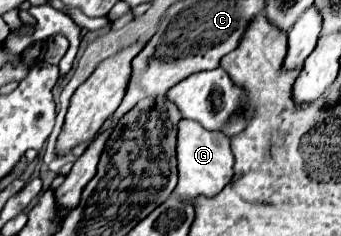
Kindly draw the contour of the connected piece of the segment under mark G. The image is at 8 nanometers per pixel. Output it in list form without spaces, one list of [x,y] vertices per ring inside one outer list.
[[[181,119],[177,123],[177,169],[179,169],[179,183],[175,193],[181,197],[185,193],[187,199],[197,195],[213,197],[219,193],[233,177],[233,155],[229,149],[229,137],[219,131],[203,129],[197,121]]]

